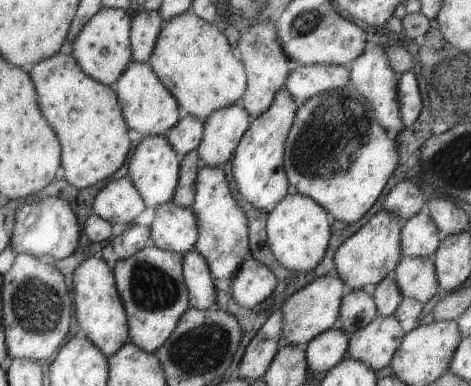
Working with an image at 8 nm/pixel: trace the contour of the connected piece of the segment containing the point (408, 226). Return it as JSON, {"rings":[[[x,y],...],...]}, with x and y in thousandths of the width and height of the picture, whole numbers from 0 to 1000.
{"rings":[[[885,549],[854,583],[849,598],[851,661],[915,666],[932,640],[936,619],[915,560]]]}

